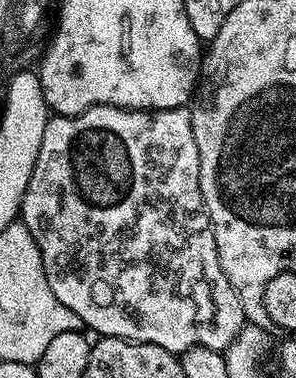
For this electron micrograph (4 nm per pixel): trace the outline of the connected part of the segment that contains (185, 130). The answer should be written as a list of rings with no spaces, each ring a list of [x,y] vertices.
[[[95,106],[81,114],[49,117],[46,132],[42,132],[42,144],[30,184],[20,202],[19,217],[40,250],[54,296],[58,296],[58,300],[66,304],[66,308],[70,308],[70,312],[74,312],[85,327],[89,326],[89,331],[97,330],[95,333],[105,338],[154,344],[177,356],[195,346],[224,352],[240,337],[240,331],[246,325],[244,309],[218,260],[212,222],[208,218],[208,211],[204,209],[200,187],[200,153],[194,140],[192,111],[188,106],[169,110],[122,110],[119,106]]]

